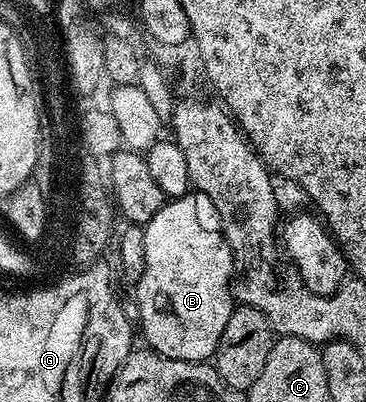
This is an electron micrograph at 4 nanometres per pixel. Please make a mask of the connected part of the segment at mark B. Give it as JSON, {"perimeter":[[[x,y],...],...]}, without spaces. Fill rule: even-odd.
{"perimeter":[[[190,191],[181,197],[166,200],[165,206],[144,226],[147,259],[143,275],[135,282],[137,313],[145,332],[148,348],[165,357],[180,361],[208,362],[216,354],[223,327],[231,319],[235,297],[231,292],[233,252],[221,232],[221,212],[207,199],[207,195]]]}

